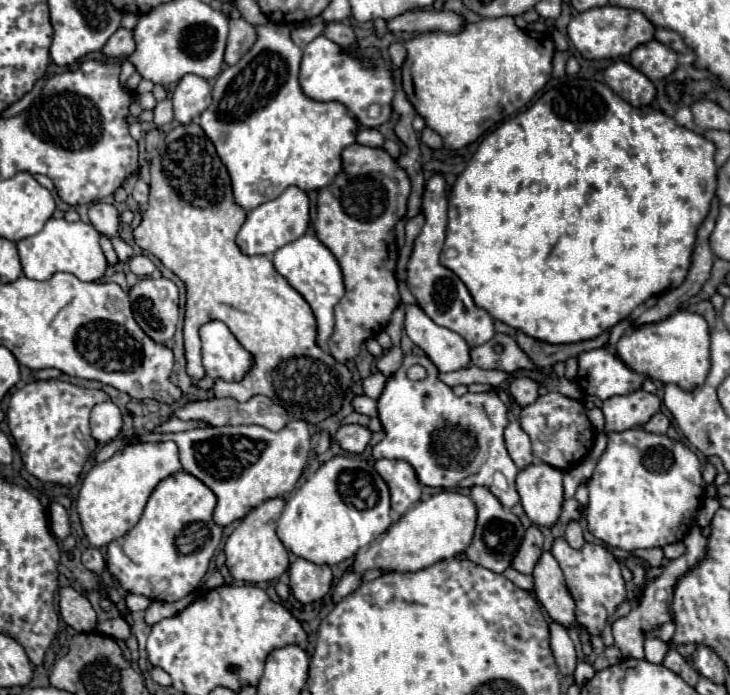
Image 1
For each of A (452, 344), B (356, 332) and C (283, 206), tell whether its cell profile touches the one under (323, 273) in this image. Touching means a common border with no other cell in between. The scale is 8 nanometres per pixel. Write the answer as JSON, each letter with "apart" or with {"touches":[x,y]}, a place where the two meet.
{"A":"apart","B":{"touches":[342,282]},"C":{"touches":[288,243]}}

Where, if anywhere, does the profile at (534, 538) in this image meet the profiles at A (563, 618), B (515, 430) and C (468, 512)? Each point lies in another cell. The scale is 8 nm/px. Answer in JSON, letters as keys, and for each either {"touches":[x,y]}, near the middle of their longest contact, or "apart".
{"A":{"touches":[536,563]},"B":"apart","C":"apart"}

